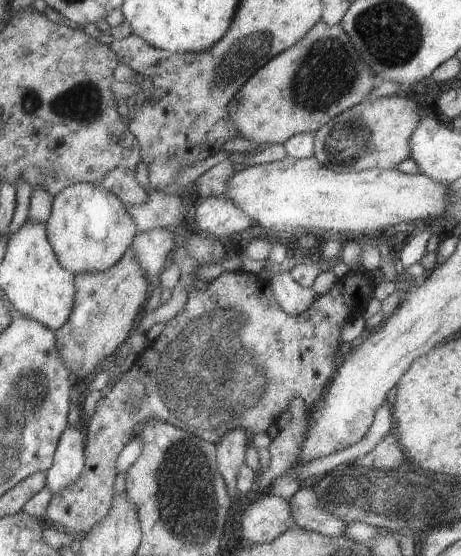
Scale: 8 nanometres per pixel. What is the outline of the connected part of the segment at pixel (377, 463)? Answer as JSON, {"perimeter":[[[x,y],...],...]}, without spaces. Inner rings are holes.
{"perimeter":[[[391,430],[373,450],[355,459],[355,464],[362,467],[392,471],[405,459],[405,454]]]}

